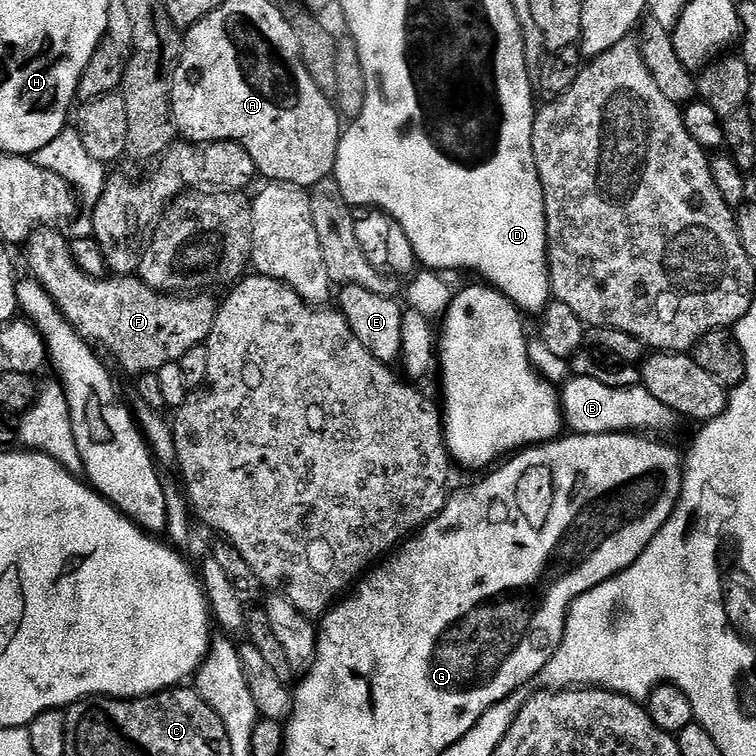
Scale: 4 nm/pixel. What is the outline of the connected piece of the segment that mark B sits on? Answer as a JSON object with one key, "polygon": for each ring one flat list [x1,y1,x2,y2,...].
{"polygon":[[572,376,559,389,560,411,564,413,564,423,575,435,606,434,607,432,635,432,637,434,664,434,678,423,678,417,670,406,662,406,654,394,650,394,642,386,632,388,615,388,603,385,588,376]]}

